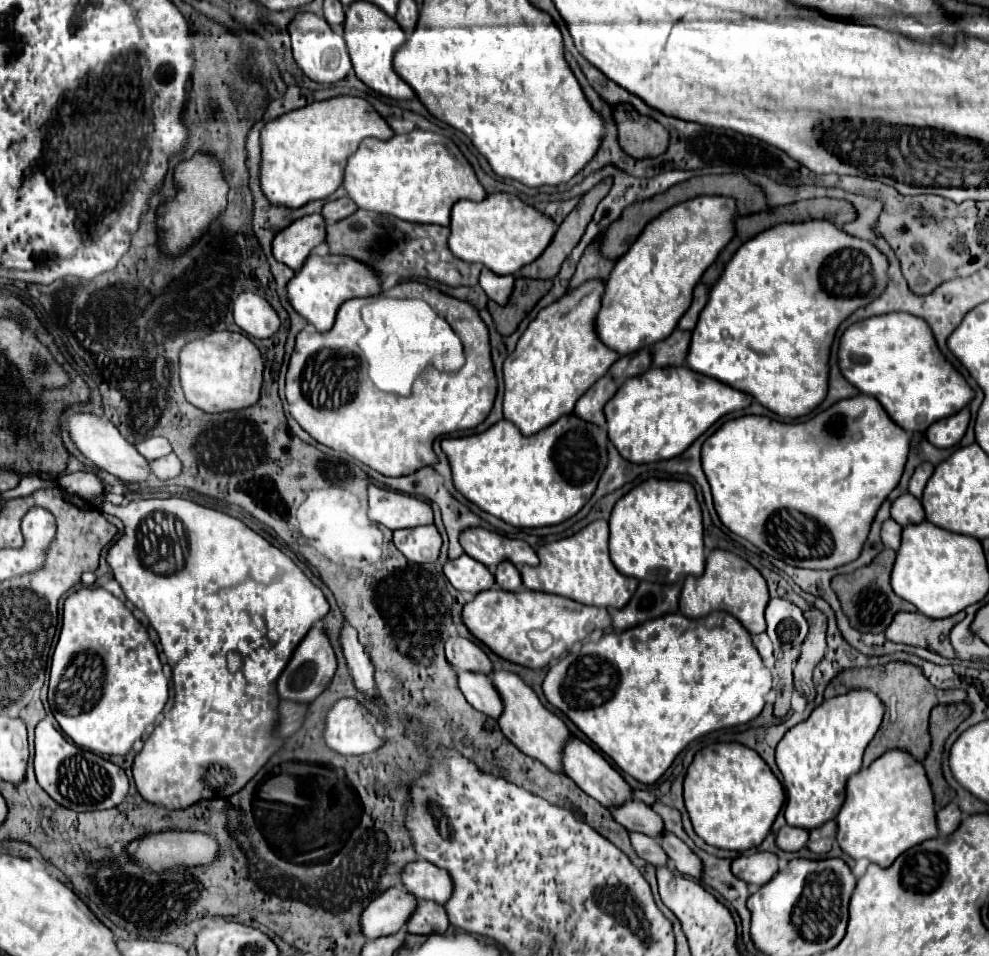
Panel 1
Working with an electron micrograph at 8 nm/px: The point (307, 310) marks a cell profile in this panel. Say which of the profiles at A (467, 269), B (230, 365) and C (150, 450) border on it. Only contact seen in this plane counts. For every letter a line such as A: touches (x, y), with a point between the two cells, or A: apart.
A: touches (361, 261)
B: apart
C: apart

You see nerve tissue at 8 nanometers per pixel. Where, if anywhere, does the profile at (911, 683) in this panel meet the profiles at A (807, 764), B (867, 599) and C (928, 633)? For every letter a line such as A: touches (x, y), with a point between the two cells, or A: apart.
A: touches (881, 720)
B: apart
C: apart

